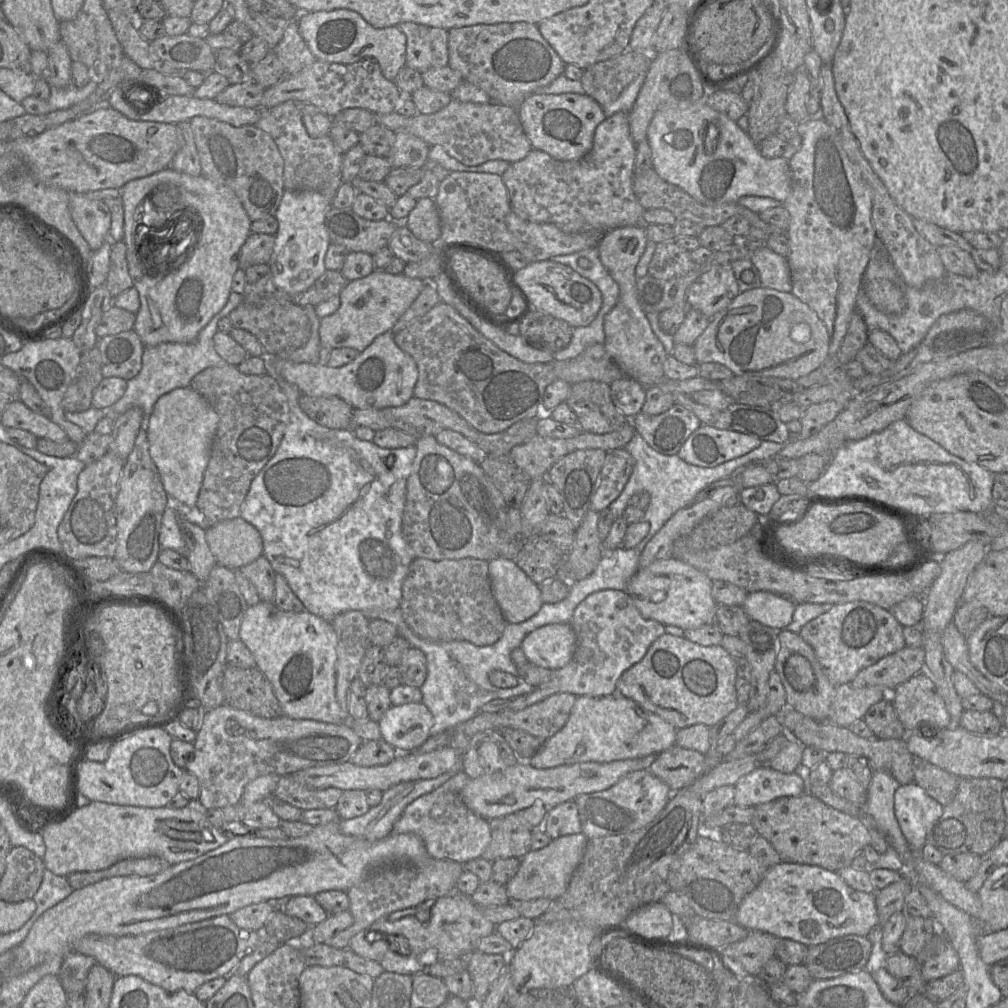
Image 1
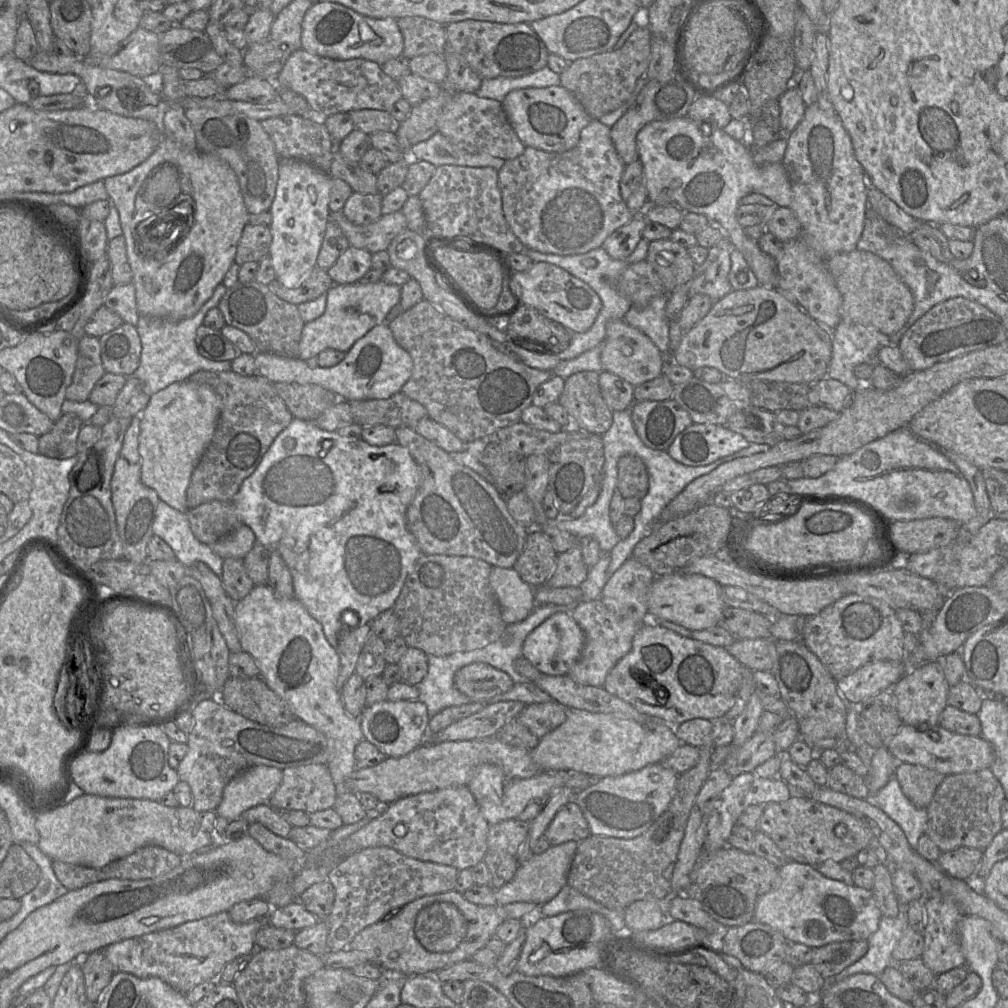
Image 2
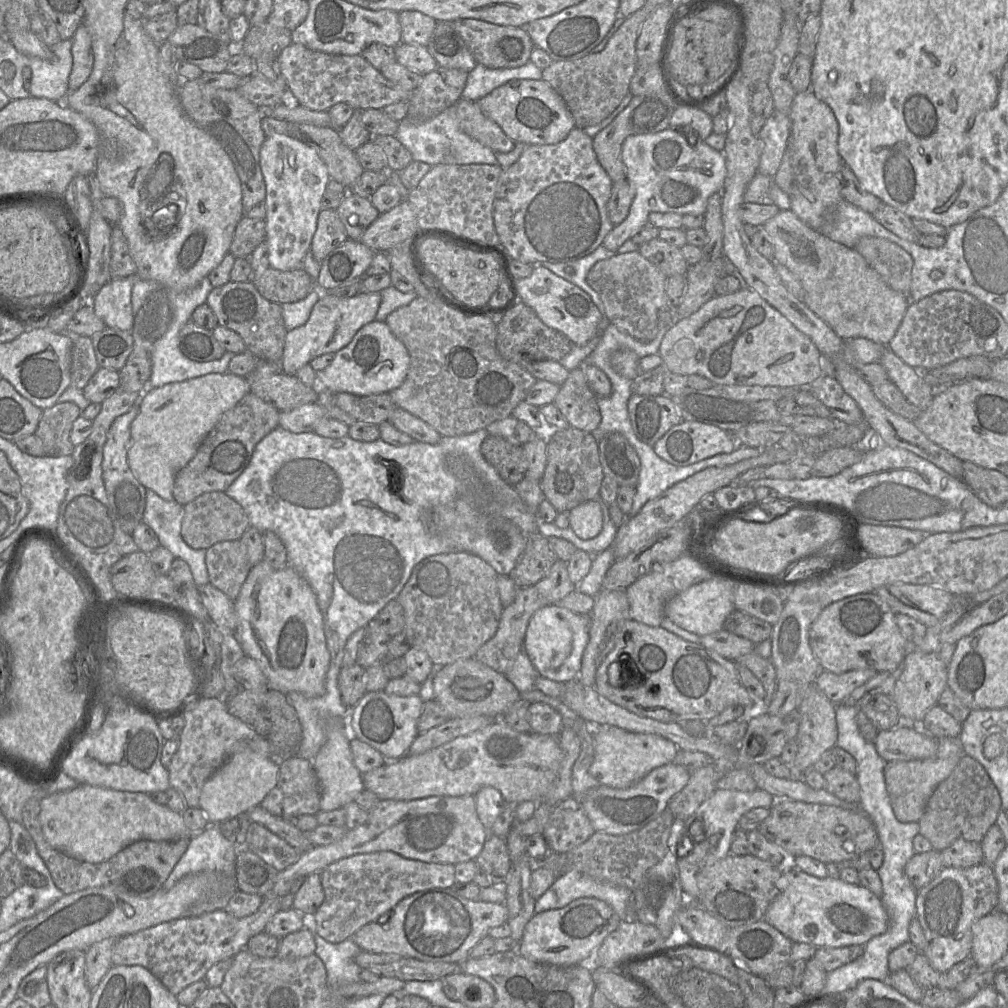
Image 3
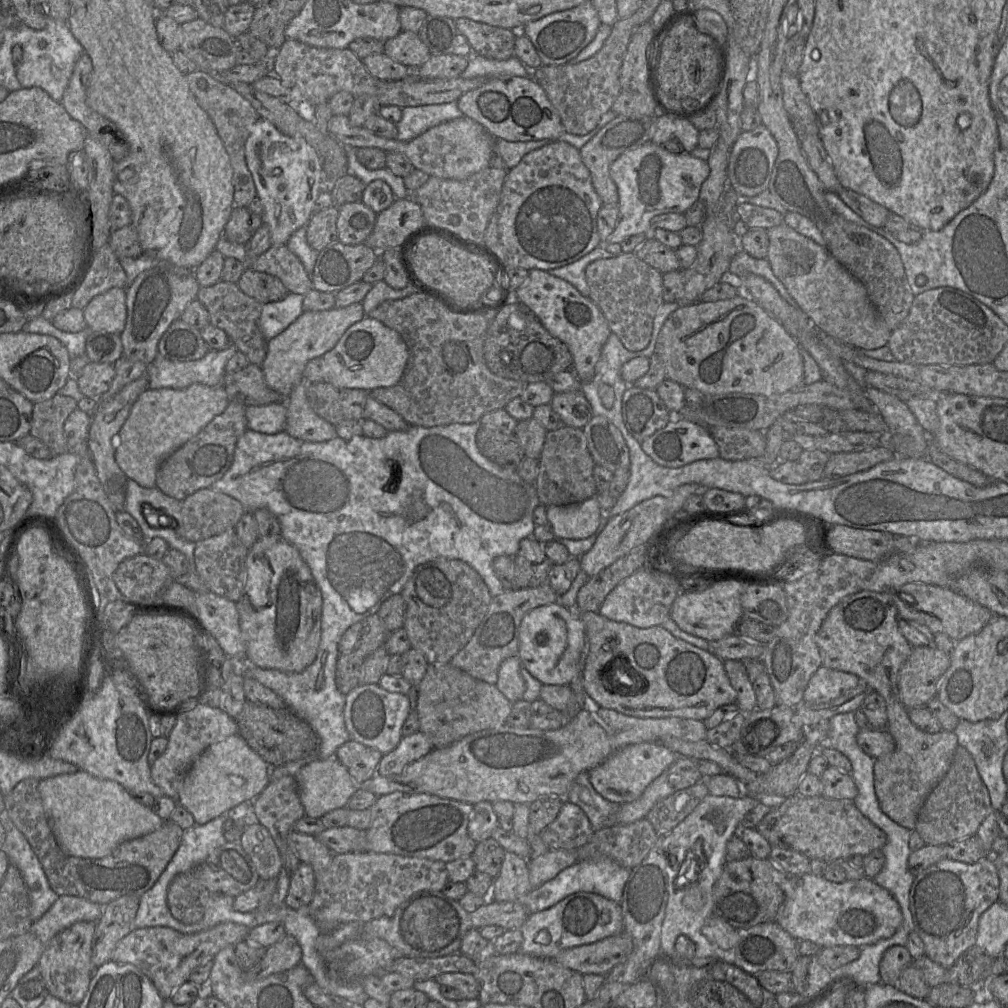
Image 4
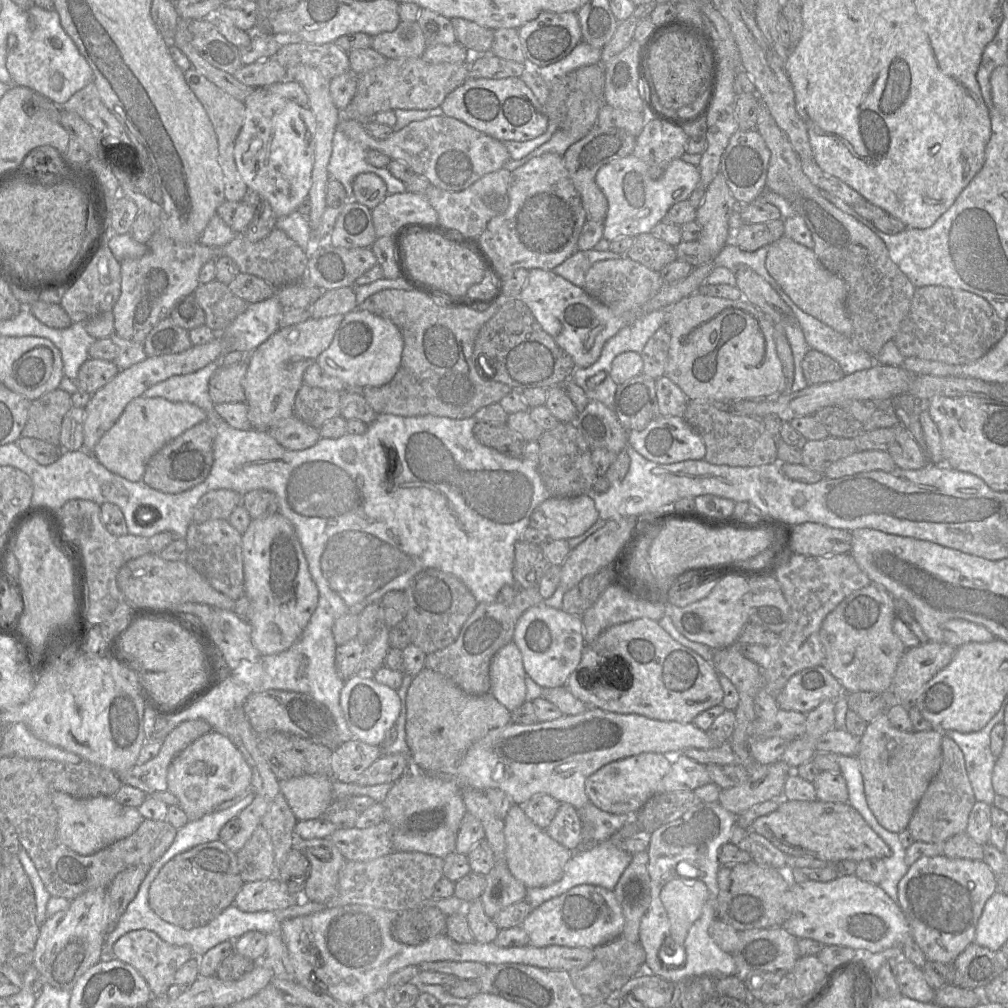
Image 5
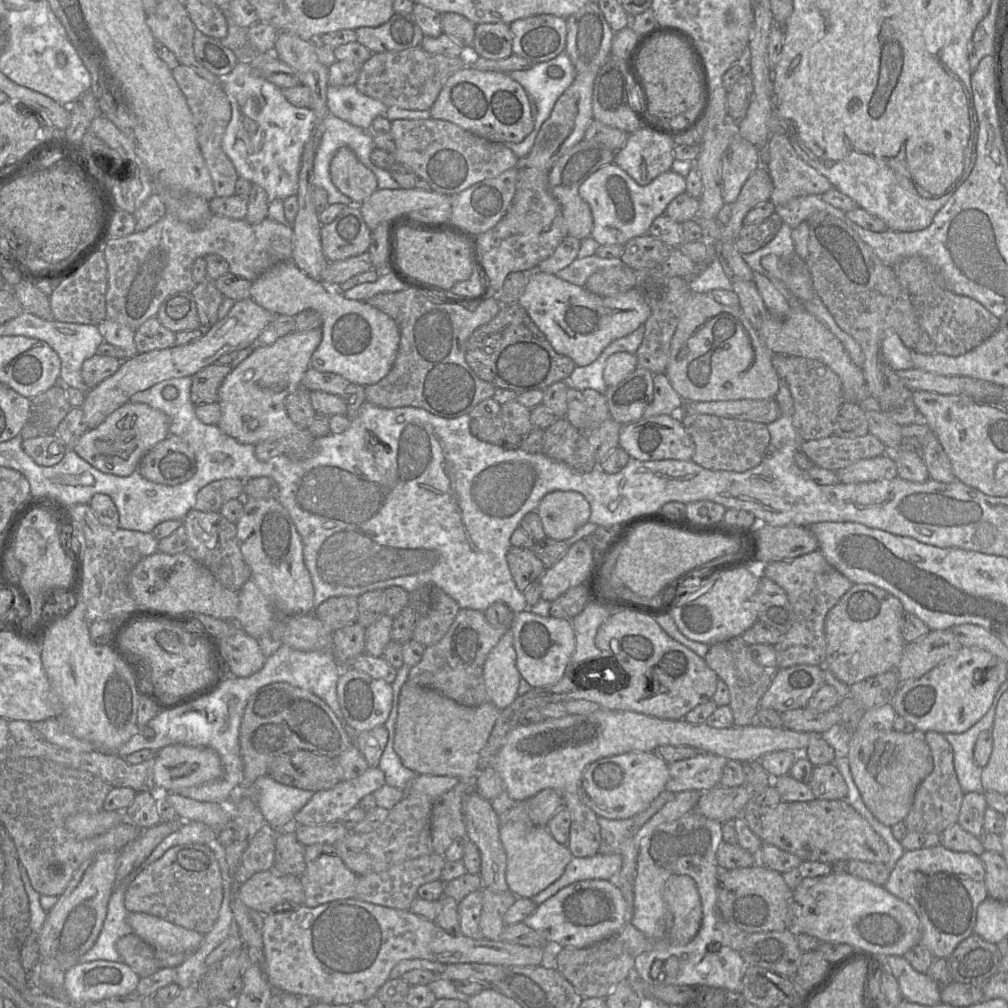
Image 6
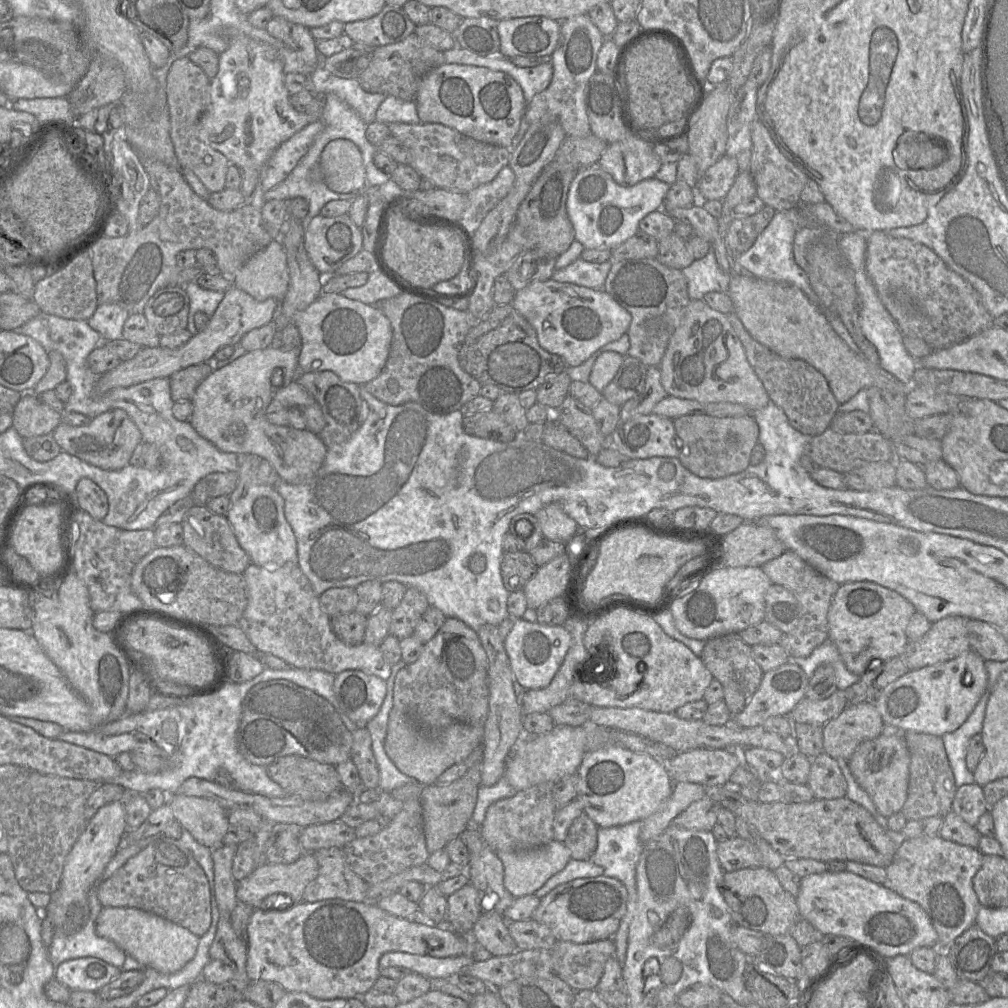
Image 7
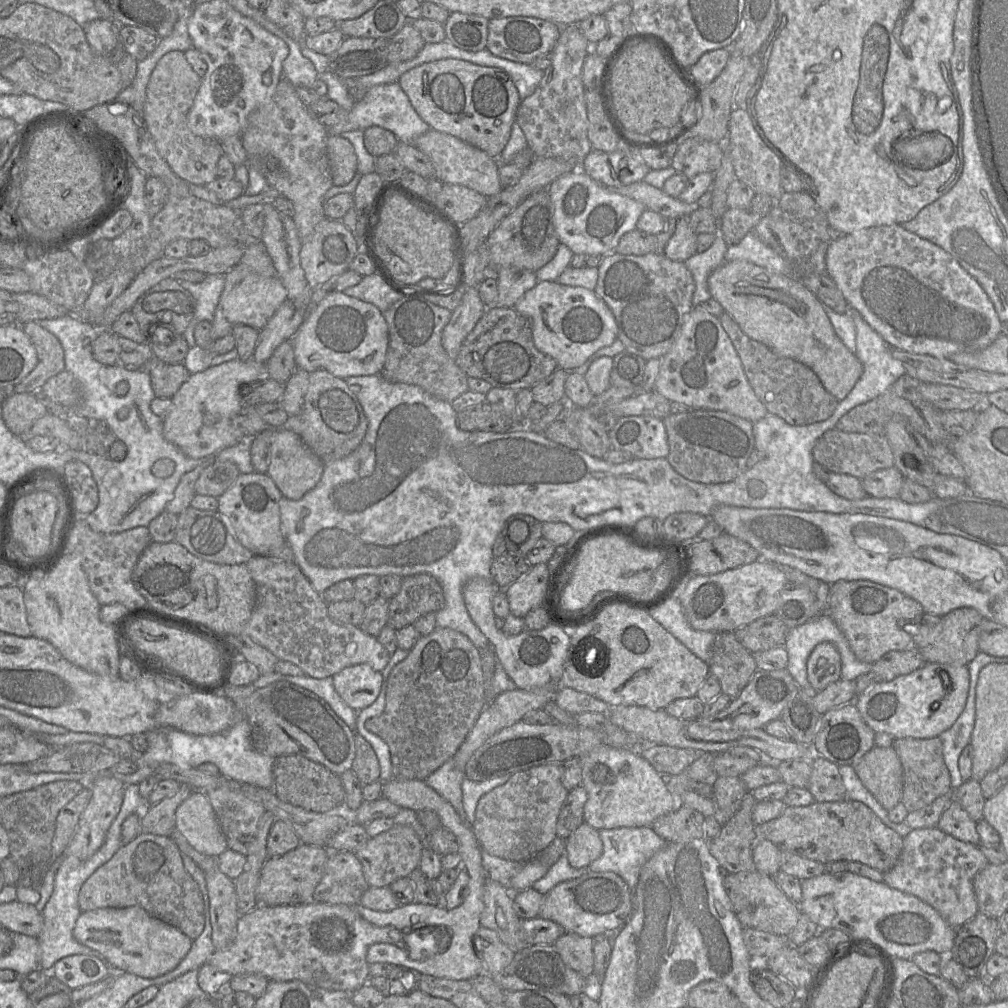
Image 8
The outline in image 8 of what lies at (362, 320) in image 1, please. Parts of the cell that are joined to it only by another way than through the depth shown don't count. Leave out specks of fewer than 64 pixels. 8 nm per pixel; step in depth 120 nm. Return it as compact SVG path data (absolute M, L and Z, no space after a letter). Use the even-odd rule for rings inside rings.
M237 358L191 374L171 398L172 406L163 418L164 438L176 445L188 457L198 460L209 459L221 450L238 444L242 441L242 432L233 428L232 419L244 408L240 387L246 383L267 379L269 379L267 364L259 363L253 358L247 361ZM273 428L270 437L270 462L267 475L273 480L282 496L300 500L320 481L324 462L303 442L301 437L283 428Z

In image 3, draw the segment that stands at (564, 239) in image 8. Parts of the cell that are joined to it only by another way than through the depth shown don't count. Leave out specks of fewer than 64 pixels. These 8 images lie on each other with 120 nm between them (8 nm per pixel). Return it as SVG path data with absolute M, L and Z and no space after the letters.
M667 128L657 133L631 135L624 140L621 158L634 198L626 219L605 237L602 245L606 249L616 252L648 223L652 212L704 215L709 197L717 192L722 194L726 177L723 153L701 140L690 145L682 131Z

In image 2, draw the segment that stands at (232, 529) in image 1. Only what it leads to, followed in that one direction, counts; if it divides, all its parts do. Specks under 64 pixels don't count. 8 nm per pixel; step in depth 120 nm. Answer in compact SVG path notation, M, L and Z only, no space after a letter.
M242 523L209 546L222 559L238 558L243 560L255 542L256 537L251 528Z

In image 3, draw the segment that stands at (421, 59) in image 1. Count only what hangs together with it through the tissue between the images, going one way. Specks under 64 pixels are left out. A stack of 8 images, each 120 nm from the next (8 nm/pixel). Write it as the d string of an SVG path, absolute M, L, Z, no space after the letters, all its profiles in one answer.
M416 10L399 12L399 18L402 26L402 42L426 47L435 29L436 20Z

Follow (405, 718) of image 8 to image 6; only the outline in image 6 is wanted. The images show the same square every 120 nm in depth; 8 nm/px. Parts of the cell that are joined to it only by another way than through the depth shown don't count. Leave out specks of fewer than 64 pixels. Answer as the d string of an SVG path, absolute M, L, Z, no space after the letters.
M460 609L446 635L439 642L425 647L420 662L410 668L407 680L436 690L464 706L476 707L489 702L484 681L484 664L506 630L507 628L490 625L484 612Z

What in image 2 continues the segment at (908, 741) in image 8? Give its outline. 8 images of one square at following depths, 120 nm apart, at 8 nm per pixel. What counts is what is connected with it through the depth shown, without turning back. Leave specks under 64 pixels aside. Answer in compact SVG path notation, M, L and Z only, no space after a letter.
M989 768L947 775L927 806L925 834L942 852L959 847L977 848L983 851L1003 829L1001 806L1004 799L1006 799L1004 789Z

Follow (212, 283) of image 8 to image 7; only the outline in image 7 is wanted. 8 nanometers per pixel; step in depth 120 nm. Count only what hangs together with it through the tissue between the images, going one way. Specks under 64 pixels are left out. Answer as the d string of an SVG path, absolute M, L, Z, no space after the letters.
M195 281L180 286L186 291L190 300L188 324L186 329L194 336L194 334L198 333L194 324L194 315L197 312L203 312L211 317L223 300L224 293L202 288Z

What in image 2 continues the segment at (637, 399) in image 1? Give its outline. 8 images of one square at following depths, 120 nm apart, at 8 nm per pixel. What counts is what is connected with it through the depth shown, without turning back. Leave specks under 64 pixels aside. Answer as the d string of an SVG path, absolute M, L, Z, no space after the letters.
M607 372L599 373L599 387L605 403L612 411L623 411L634 403L634 386Z

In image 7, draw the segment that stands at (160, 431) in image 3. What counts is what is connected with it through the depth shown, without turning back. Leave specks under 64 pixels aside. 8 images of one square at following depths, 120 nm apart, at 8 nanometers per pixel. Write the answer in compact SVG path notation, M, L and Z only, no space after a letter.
M113 409L91 418L83 426L61 422L51 433L61 450L103 470L120 470L129 465L130 458L142 435L125 410Z

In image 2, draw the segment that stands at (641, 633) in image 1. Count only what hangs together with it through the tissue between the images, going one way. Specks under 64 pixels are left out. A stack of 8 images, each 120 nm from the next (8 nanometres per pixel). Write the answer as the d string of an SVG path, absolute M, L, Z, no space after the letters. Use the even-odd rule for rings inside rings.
M610 598L580 603L571 611L571 616L581 627L585 644L568 676L579 684L603 687L610 670L631 650L633 637L642 624L636 622L632 609L622 607ZM519 701L487 704L482 710L458 720L436 733L429 742L473 740L496 736L510 720L517 718L526 705Z

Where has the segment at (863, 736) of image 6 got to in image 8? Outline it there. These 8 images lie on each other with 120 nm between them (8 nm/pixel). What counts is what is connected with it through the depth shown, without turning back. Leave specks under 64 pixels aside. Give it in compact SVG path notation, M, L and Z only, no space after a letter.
M874 746L852 766L863 785L887 811L901 801L903 768L893 747Z

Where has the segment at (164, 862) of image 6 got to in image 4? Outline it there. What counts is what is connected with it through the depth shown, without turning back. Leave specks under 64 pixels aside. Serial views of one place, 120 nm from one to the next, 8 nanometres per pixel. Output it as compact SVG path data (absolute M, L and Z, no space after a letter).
M226 842L215 848L201 864L178 874L172 880L167 892L167 905L176 920L184 924L194 924L202 919L211 895L237 897L259 883L260 878L255 865L240 842Z

